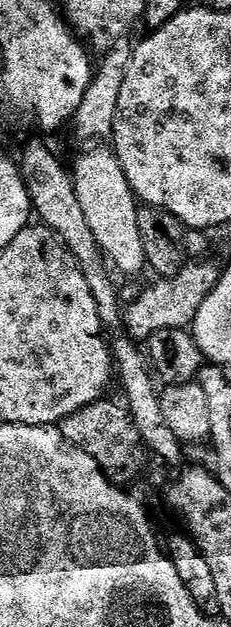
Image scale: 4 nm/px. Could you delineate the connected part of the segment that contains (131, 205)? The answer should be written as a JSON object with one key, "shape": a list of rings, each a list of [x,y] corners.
{"shape":[[[113,152],[90,153],[79,159],[72,167],[74,190],[80,199],[80,207],[88,218],[88,225],[92,227],[92,235],[96,235],[96,243],[100,243],[102,254],[107,262],[119,274],[126,277],[138,277],[147,272],[146,256],[142,232],[138,226],[140,202],[134,196],[132,187],[128,183],[125,167],[120,164]]]}

